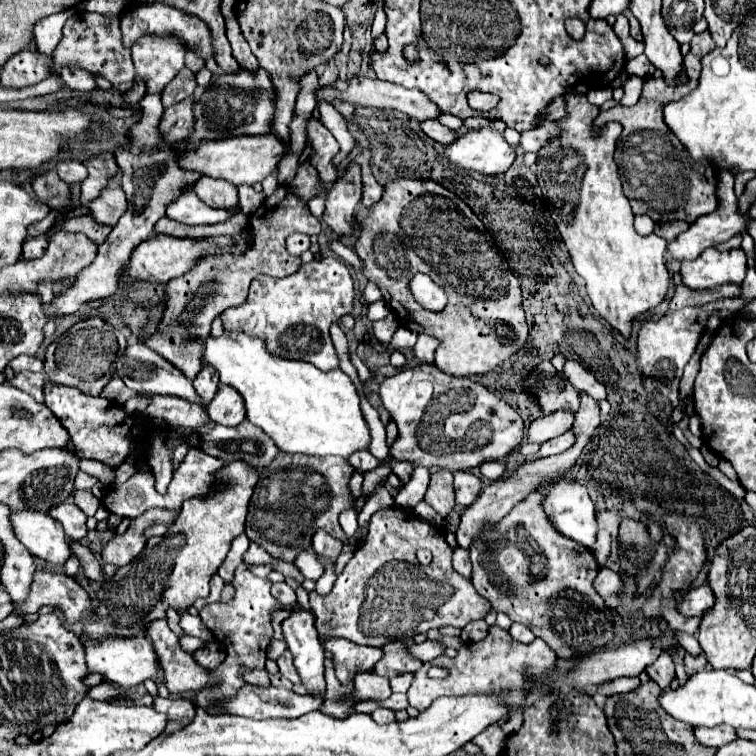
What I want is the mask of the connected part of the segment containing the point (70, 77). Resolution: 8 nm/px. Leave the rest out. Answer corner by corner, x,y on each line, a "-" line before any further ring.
60,68
60,78
64,84
72,90
82,90
82,92
92,92
96,88
94,76
90,72
82,72
82,68

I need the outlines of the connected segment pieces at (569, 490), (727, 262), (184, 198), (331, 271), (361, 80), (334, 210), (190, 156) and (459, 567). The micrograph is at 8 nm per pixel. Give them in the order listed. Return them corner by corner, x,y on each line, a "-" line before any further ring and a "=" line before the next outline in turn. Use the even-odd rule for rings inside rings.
560,478
552,484
544,484
542,488
538,488
538,492
546,494
546,500
542,500
542,506
546,508
546,514
550,516
550,522
554,524
554,528
558,528
558,532
562,532
562,536
590,548
596,540
596,510
594,510
594,502
590,500
588,490
572,480
=
708,248
696,260
682,262
680,274
682,282
692,290
704,290
722,284
742,284
746,276
746,256
740,248
730,252
=
186,190
176,202
172,202
166,208
166,216
176,222
182,222
182,224
200,226
200,224
226,222
228,218
232,218
232,212
220,210
220,208
210,208
210,206
202,204
202,200
198,200
198,196
192,190
=
322,258
312,260
310,264
302,264
302,268
296,274
290,274
286,278
272,278
264,274
254,278
246,302
222,312
222,322
226,330
232,328
236,332
246,332
248,336
262,338
268,350
278,356
304,360
320,370
332,370
338,368
338,356
330,340
330,326
338,322
344,314
352,312
352,302
354,302
354,282
348,268
336,258
=
356,76
352,78
350,82
346,82
344,90
340,92
338,88
332,88
332,86
326,86
326,88
318,88
318,100
328,100
332,102
334,98
340,98
340,100
346,100
354,106
372,106
372,108
388,108
388,110
400,110
404,114
408,114
410,118
418,120
418,122
426,122
426,120
438,120
440,118
440,108
424,94
424,92
418,92
416,88
414,90
408,90
408,88
402,88
398,84
390,84
390,82
384,82
384,80
378,80
378,78
366,78
366,76
=
350,164
346,176
336,180
330,186
322,220
338,236
352,236
354,234
354,216
356,216
360,198
362,198
360,168
356,164
=
274,134
264,136
232,136
226,140
206,142
194,150
186,150
180,154
180,166
186,170
196,170
212,178
224,178
236,186
240,184
256,184
262,182
268,174
278,168
282,156
286,156
288,146
=
456,548
454,556
452,556
452,566
458,574
462,574
464,578
470,578
472,574
472,564
470,564
470,556
466,548

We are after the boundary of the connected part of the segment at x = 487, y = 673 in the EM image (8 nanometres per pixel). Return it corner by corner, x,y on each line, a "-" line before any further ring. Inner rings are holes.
500,626
490,628
488,636
480,642
466,642
456,658
436,658
430,662
424,662
420,670
414,672
414,680
406,692
410,706
418,708
420,712
426,710
436,698
440,696
464,696
464,694
502,694
512,708
518,708
524,702
524,678
522,672
528,668
532,676
548,674
556,664
556,654
550,650
550,646
536,638
530,644
522,644
510,636
510,632
502,630
-
430,666
442,666
448,668
450,676
444,680
428,678

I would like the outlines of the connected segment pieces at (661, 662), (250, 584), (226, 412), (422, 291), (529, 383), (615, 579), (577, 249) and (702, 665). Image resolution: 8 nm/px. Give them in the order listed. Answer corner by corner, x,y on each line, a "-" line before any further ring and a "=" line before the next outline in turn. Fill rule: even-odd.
660,654
658,660
646,668
646,674
650,676
650,680
654,680
662,690
670,686
670,682
676,678
676,672
674,672
674,662
670,658
670,654
=
242,562
236,568
236,578
234,578
234,586
236,586
236,598
228,604
206,604
200,610
200,618
202,622
214,632
214,636
226,646
226,660
214,670
214,676
218,676
220,686
214,688
204,688
198,692
196,700
192,700
196,706
202,706
206,710
206,706
214,700
214,698
230,698
238,692
238,688
242,688
244,680
238,676
240,666
244,668
264,668
266,662
266,648
272,642
272,614
276,610
282,610
284,606
270,594
270,586
272,582
268,578
258,578
250,572
250,568
=
228,386
218,388
214,400
206,406
206,412
214,424
222,426
238,426
246,418
242,396
238,396
238,392
=
416,274
410,280
410,290
416,298
416,302
432,312
442,312
446,306
446,292
426,274
=
540,362
530,372
530,376
524,378
522,390
536,400
542,414
550,414
560,408
578,412
580,408
580,398
576,388
550,362
=
600,568
598,576
594,578
594,590
600,596
618,596
622,594
622,580
610,568
=
566,96
568,102
568,118
560,120
558,124
562,126
562,136
554,138
546,148
538,152
538,184
542,188
544,198
550,204
552,218
562,234
562,240
570,252
570,260
574,264
574,270
586,280
586,292
592,300
592,306
596,312
614,328
618,330
626,340
632,334
632,324
636,322
638,316
644,312
652,312
668,292
670,276
664,266
664,250
666,250
666,240
650,234
650,236
640,236
634,230
634,214
630,210
628,198
622,194
622,184
618,178
618,168
614,162
614,148
616,148
616,138
622,132
622,126
616,122
610,122
602,128
600,136
592,136
592,120
598,116
598,108
592,106
586,96
-
562,200
580,200
580,204
574,210
574,216
566,222
566,216
562,216
=
686,654
684,664
686,664
686,672
688,672
688,674
694,674
694,672
700,672
700,670
708,670
708,668
710,668
710,664
704,660
704,654
698,656
698,658

